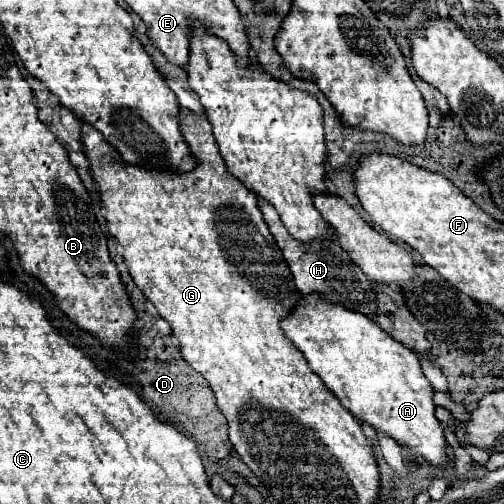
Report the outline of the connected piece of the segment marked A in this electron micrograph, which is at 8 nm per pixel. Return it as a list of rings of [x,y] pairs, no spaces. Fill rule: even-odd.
[[[310,295],[298,303],[296,313],[282,321],[282,329],[286,337],[304,353],[312,371],[324,381],[324,385],[338,397],[338,401],[358,419],[372,425],[386,437],[392,437],[402,447],[420,455],[430,467],[444,471],[448,467],[446,457],[446,435],[444,425],[436,417],[436,403],[432,401],[434,389],[426,375],[422,373],[420,359],[406,349],[402,343],[394,341],[388,333],[384,333],[374,321],[354,313],[350,309],[342,309],[342,305],[334,305],[326,301],[326,297]]]

